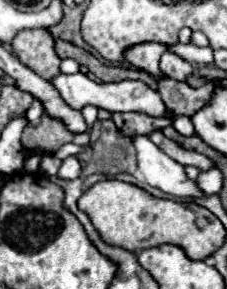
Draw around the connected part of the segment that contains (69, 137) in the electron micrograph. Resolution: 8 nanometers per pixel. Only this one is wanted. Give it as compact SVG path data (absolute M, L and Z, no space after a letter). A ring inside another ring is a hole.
M46 112L40 118L38 126L26 126L22 134L22 144L30 152L56 154L64 144L74 140L74 132L70 132L62 120L50 118Z

